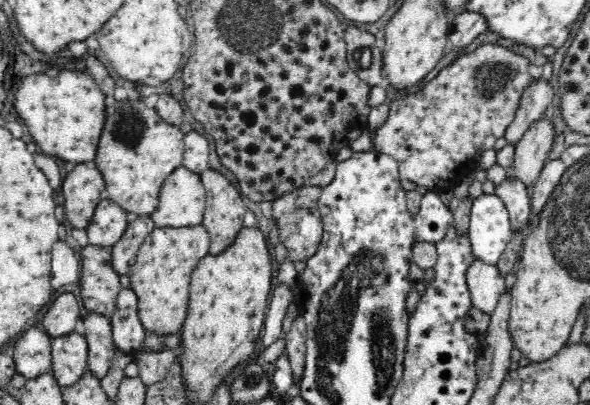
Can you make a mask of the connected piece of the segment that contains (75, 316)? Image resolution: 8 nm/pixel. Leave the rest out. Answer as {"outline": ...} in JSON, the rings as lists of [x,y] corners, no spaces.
{"outline":[[[72,292],[60,295],[44,315],[44,330],[51,338],[60,338],[74,332],[80,317],[80,303]]]}

